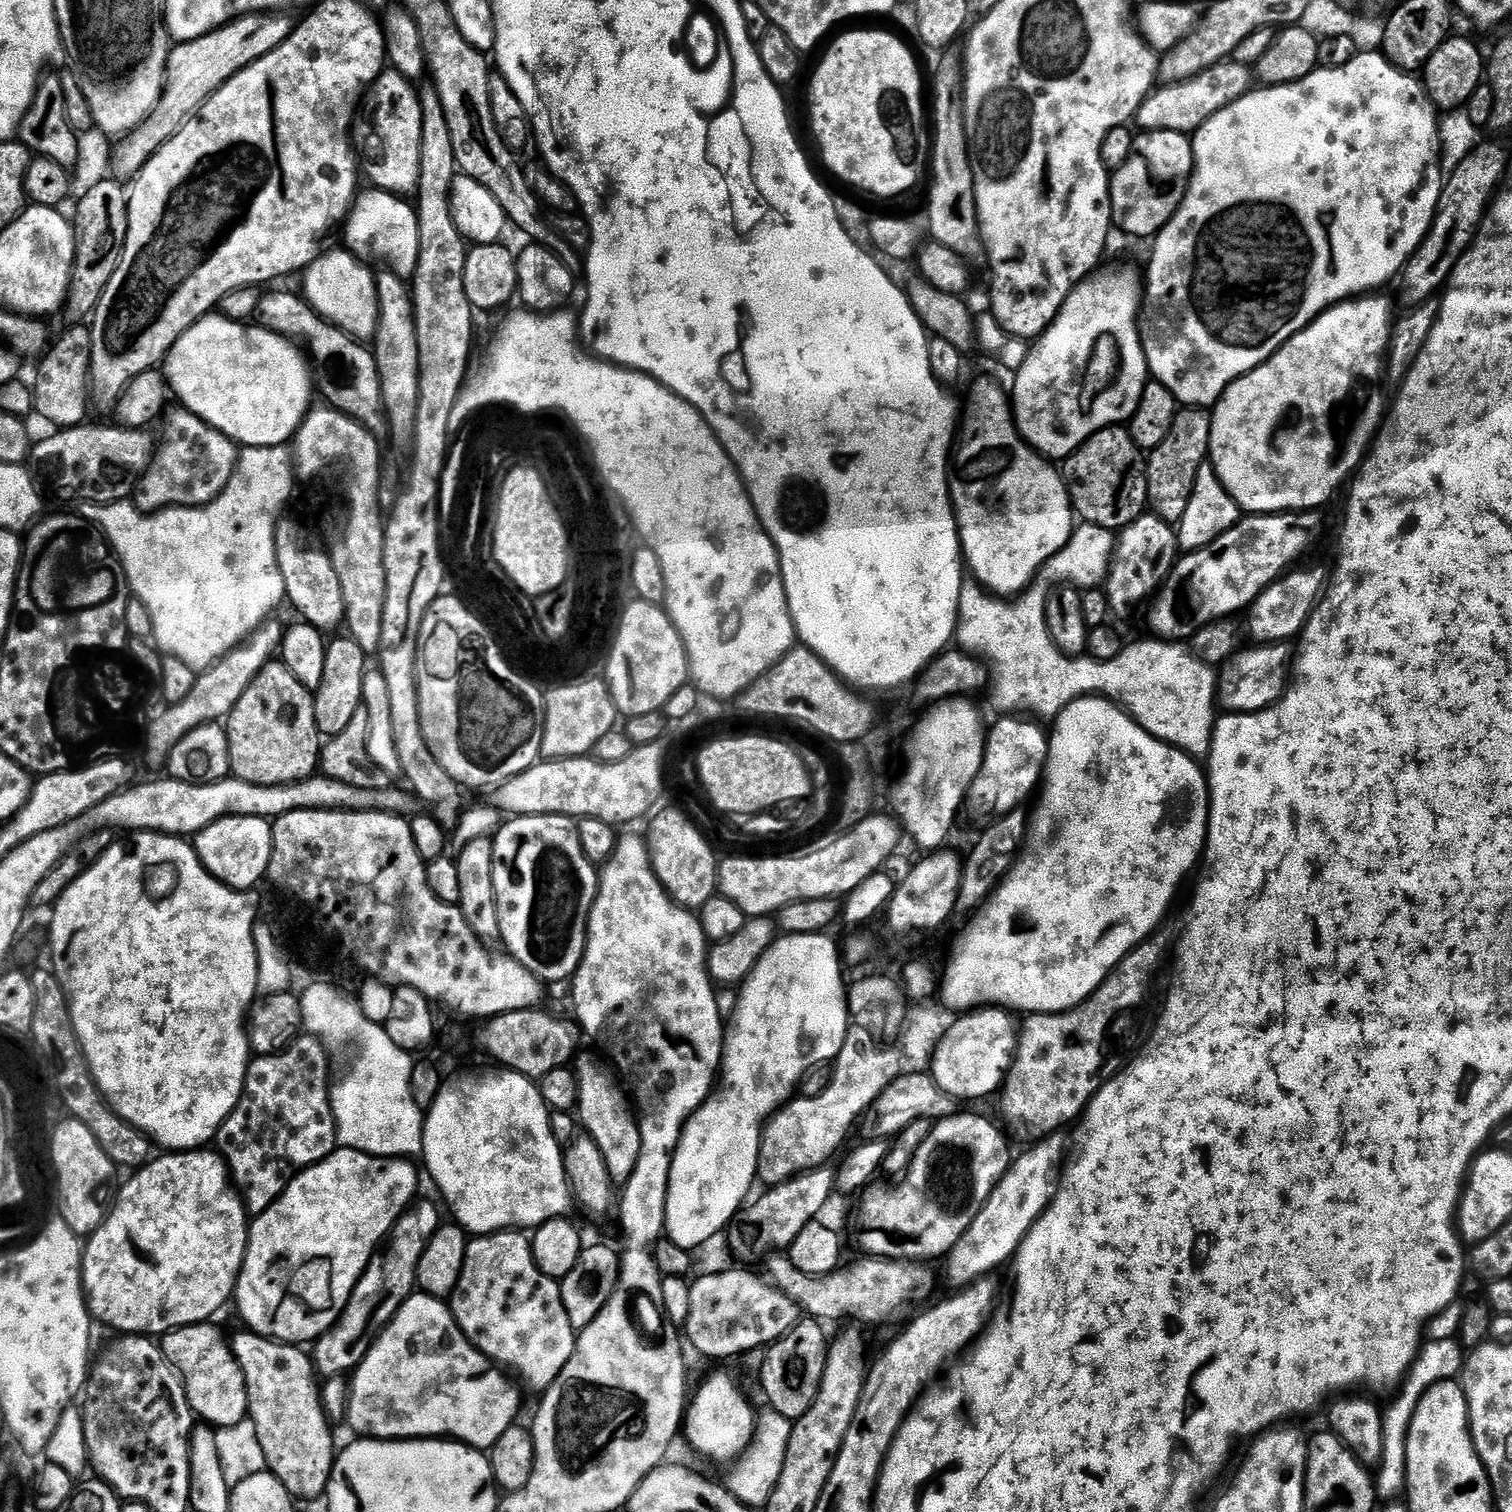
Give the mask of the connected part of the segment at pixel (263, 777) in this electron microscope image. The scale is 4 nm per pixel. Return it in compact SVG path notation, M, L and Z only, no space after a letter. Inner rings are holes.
M269 662L248 683L248 688L238 698L236 705L226 717L230 772L237 780L254 782L258 786L293 784L296 780L307 780L317 771L322 760L322 733L314 718L313 693L304 687L299 676L295 676L283 662Z

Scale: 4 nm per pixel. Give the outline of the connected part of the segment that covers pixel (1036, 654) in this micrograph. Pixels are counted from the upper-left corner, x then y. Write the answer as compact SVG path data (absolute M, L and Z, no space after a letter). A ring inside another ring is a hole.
M966 582L962 586L962 590L960 591L960 617L956 620L956 635L954 640L964 651L983 658L990 665L990 693L992 692L992 704L997 708L997 713L1031 714L1036 718L1041 718L1040 716L1055 718L1059 716L1060 711L1072 700L1079 700L1082 696L1103 696L1108 692L1104 699L1120 705L1120 707L1135 720L1138 726L1142 726L1142 730L1146 730L1154 738L1158 738L1167 744L1172 744L1175 748L1181 748L1183 752L1187 752L1188 755L1193 758L1207 757L1208 750L1212 746L1212 729L1214 727L1212 707L1215 709L1218 704L1216 699L1216 677L1218 672L1213 665L1206 663L1205 660L1198 659L1191 651L1187 656L1152 656L1152 668L1112 668L1112 664L1109 664L1107 660L1095 660L1092 664L1084 664L1084 661L1086 661L1088 657L1087 655L1061 652L1060 649L1056 647L1056 643L1050 638L1048 627L1044 622L1045 599L1045 593L1043 591L1040 593L1039 590L1036 589L1036 586L1029 587L1015 598L997 598L989 594L981 585L975 582Z

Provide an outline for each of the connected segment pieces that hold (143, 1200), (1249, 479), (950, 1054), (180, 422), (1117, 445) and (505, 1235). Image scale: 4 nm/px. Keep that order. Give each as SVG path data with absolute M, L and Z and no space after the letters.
M189 1150L175 1154L160 1154L155 1159L144 1165L135 1173L136 1176L120 1192L116 1200L116 1209L109 1211L103 1219L103 1223L97 1230L87 1237L82 1248L80 1271L82 1273L82 1287L88 1305L88 1315L97 1325L105 1324L113 1328L116 1334L135 1334L149 1338L163 1337L165 1332L174 1328L187 1328L190 1324L202 1324L211 1321L212 1315L231 1301L236 1287L238 1275L238 1244L236 1248L236 1215L242 1212L242 1204L234 1191L233 1185L226 1177L223 1167L212 1168L212 1160L204 1153L204 1150Z
M1360 294L1355 298L1341 300L1339 304L1333 304L1331 308L1324 309L1305 328L1301 328L1299 332L1283 341L1264 363L1258 365L1254 370L1250 370L1246 375L1239 376L1221 394L1220 399L1211 409L1212 425L1208 439L1207 459L1218 474L1222 486L1226 486L1230 498L1234 498L1236 505L1245 513L1303 512L1305 510L1323 509L1323 504L1340 487L1343 489L1349 477L1364 463L1370 451L1370 445L1381 427L1382 417L1386 412L1386 400L1384 404L1384 396L1380 393L1380 371L1383 370L1384 364L1386 365L1386 357L1389 355L1389 340L1392 337L1394 323L1391 302L1384 296L1376 295L1380 294Z
M981 1006L957 1015L954 1024L938 1042L932 1056L930 1075L961 1102L980 1100L991 1092L1001 1091L1016 1055L1018 1024L999 1006Z
M180 406L177 409L177 412L167 413L163 421L164 441L159 441L156 455L134 493L134 503L142 512L158 512L162 508L199 508L209 504L227 489L238 466L238 448L229 436L223 436L187 408Z
M1127 427L1103 428L1093 434L1078 451L1063 461L1062 475L1068 497L1072 499L1073 513L1083 523L1119 530L1145 515L1144 503L1150 500L1146 456L1132 440Z
M520 1230L480 1234L467 1241L464 1265L450 1295L450 1311L455 1327L465 1340L469 1340L491 1363L493 1360L496 1364L513 1368L537 1394L543 1393L556 1381L576 1351L578 1336L562 1306L559 1283L538 1270L529 1237Z

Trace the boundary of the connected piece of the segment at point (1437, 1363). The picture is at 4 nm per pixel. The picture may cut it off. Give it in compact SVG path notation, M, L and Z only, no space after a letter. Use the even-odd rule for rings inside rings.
M1429 1339L1429 1343L1424 1345L1410 1368L1406 1372L1398 1390L1394 1396L1396 1400L1381 1413L1381 1444L1380 1470L1375 1473L1374 1487L1377 1497L1382 1500L1395 1499L1396 1493L1403 1491L1404 1468L1405 1468L1405 1434L1408 1432L1408 1424L1412 1421L1413 1412L1417 1402L1421 1399L1426 1389L1440 1380L1455 1379L1463 1369L1464 1352L1454 1346L1452 1340Z

